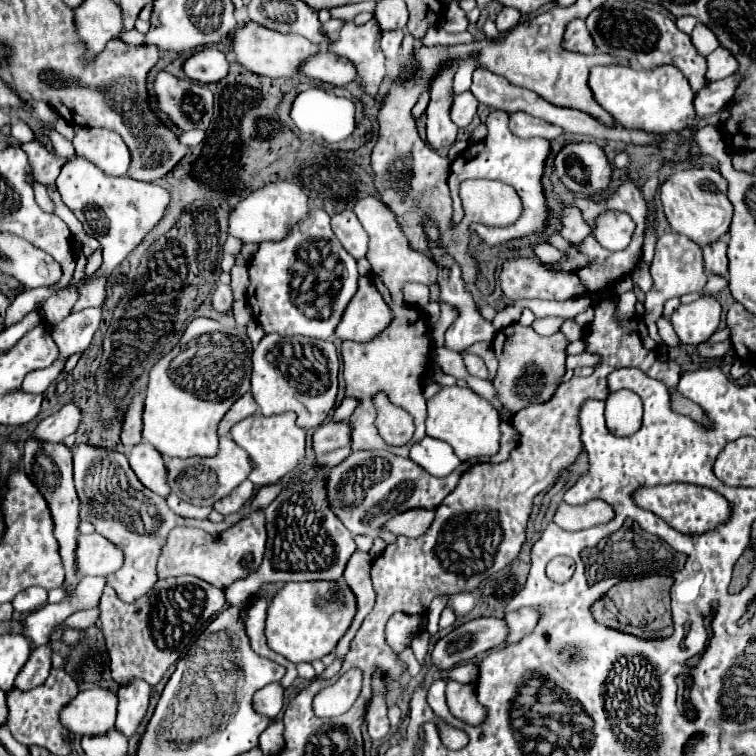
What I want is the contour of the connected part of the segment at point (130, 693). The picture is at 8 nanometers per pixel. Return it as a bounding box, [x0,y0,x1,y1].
[116,678,150,738]

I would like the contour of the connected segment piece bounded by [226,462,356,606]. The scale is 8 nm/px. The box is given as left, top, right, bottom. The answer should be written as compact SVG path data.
M316 462L310 468L300 468L284 480L280 494L264 510L266 516L266 554L258 572L250 574L242 584L234 582L226 588L226 606L238 606L246 602L266 582L304 582L304 580L340 580L348 558L354 554L356 544L352 534L344 528L340 518L330 510L326 498L326 474L328 470Z

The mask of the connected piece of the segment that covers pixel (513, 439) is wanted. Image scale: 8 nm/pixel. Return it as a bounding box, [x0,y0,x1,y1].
[478,422,518,464]

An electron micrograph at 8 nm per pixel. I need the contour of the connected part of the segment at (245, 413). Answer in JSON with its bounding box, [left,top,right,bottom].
[218,394,258,436]

